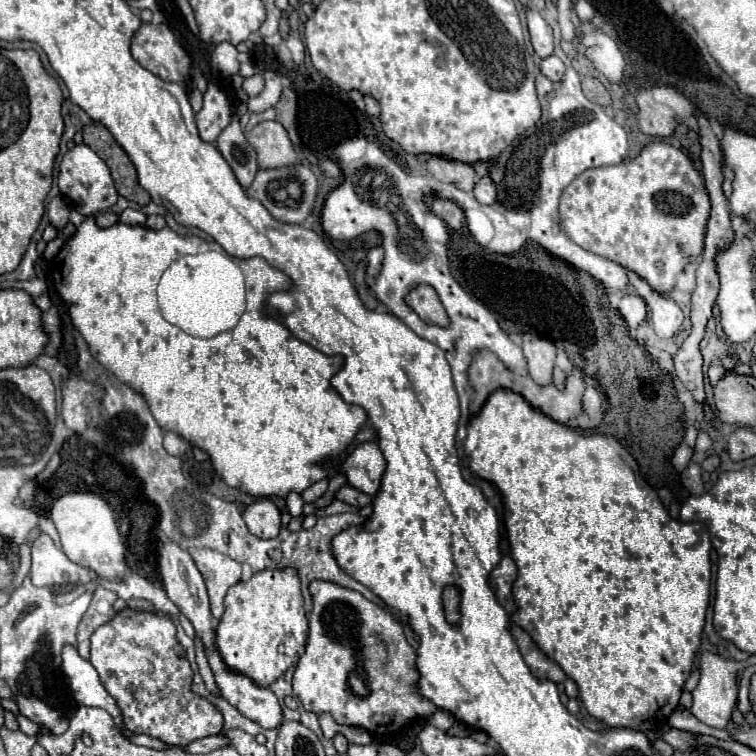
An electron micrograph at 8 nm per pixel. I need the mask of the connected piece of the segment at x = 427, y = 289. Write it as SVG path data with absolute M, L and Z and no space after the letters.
M417 286L407 302L413 306L413 310L429 324L437 324L437 326L447 326L449 318L445 314L445 308L441 306L435 290L431 286Z

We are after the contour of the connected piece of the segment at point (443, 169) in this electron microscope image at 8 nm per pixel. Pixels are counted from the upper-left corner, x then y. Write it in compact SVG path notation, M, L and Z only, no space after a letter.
M431 156L427 160L427 170L439 182L455 184L459 190L465 190L465 192L471 192L477 182L477 174L475 174L473 166L469 166L465 162L457 162L457 160L447 160L441 156Z

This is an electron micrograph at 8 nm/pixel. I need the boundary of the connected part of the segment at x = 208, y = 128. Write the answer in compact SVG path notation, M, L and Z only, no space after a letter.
M209 82L209 88L203 96L203 108L195 114L195 122L199 128L199 136L211 144L231 122L231 104L217 84Z

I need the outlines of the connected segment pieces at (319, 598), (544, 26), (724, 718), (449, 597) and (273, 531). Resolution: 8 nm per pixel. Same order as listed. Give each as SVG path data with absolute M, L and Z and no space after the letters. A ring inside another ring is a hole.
M313 580L309 584L313 598L313 612L309 616L309 634L305 652L299 658L293 672L293 692L303 702L305 710L321 714L329 712L337 724L359 726L371 734L389 734L399 730L413 718L429 718L437 706L419 694L419 672L415 666L415 650L405 640L401 624L381 606L367 600L363 594L337 586L325 580ZM355 674L367 686L367 696L357 696L349 686L349 676Z
M527 10L527 24L531 34L531 44L539 58L547 58L553 54L553 32L551 26L541 18L539 10Z
M703 652L699 670L701 670L701 680L693 690L691 714L703 724L723 730L731 722L731 712L737 702L737 678L739 678L739 672L743 670L743 664L735 660L725 660L711 652Z
M445 586L443 590L443 610L449 624L459 624L459 602L461 594L457 586Z
M259 500L245 508L243 520L249 532L261 540L275 538L281 530L281 514L271 500Z

